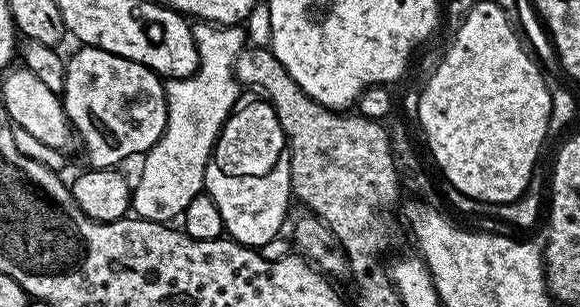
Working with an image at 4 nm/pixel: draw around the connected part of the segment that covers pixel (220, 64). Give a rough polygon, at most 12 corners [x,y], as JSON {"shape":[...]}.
{"shape":[[241,25],[192,26],[198,70],[166,87],[166,127],[132,210],[173,223],[203,193],[240,101]]}

